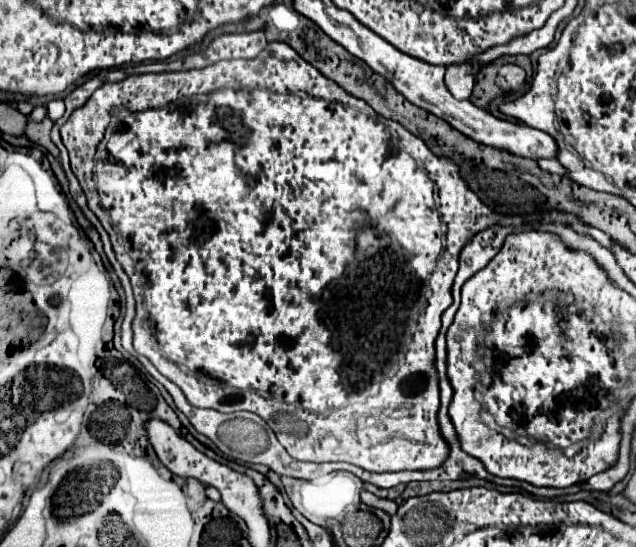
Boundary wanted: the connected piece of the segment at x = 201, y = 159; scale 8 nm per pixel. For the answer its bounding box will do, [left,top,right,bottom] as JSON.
[61,42,511,472]

